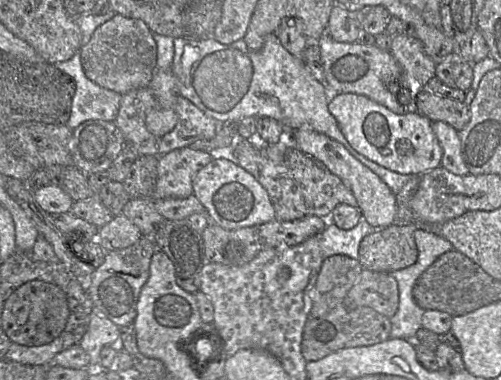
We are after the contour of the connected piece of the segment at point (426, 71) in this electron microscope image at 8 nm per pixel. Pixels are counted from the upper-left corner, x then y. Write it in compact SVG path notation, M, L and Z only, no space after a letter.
M415 36L393 37L390 53L401 67L399 102L406 106L406 110L414 110L416 97L435 76L437 63L426 54Z

